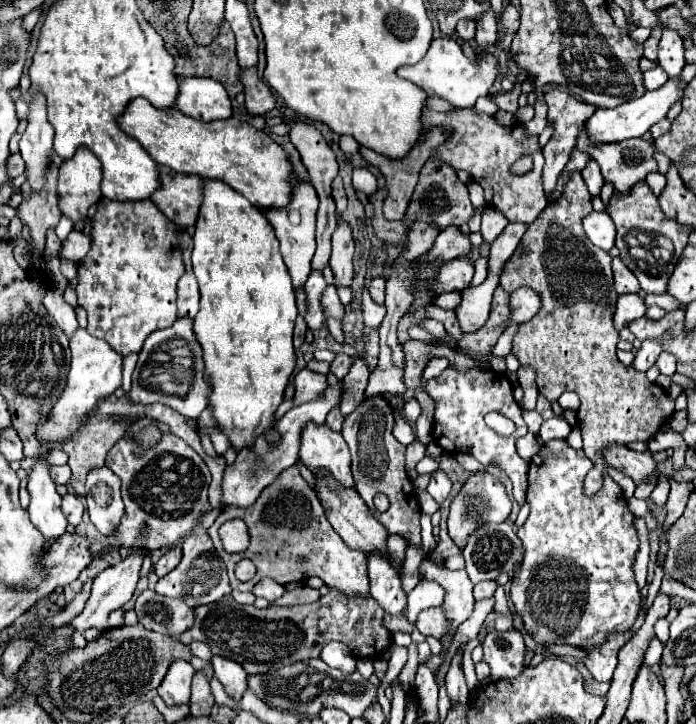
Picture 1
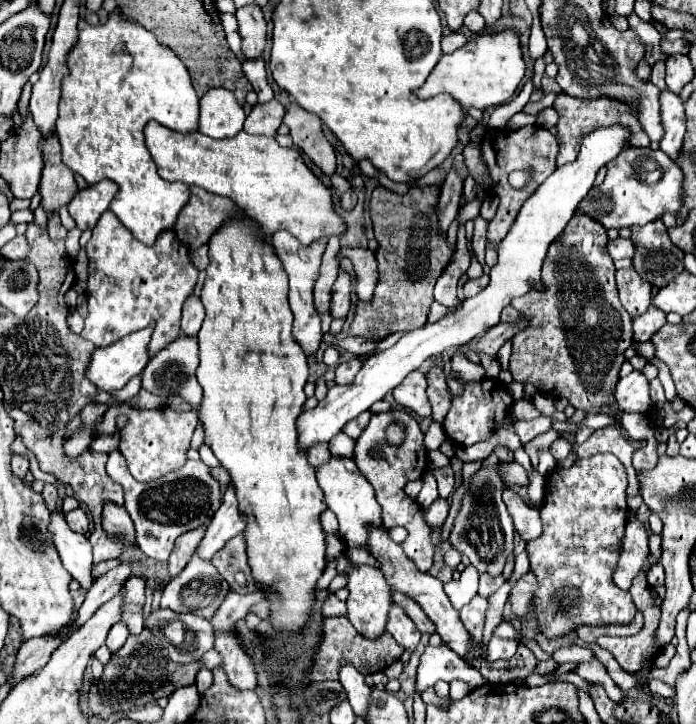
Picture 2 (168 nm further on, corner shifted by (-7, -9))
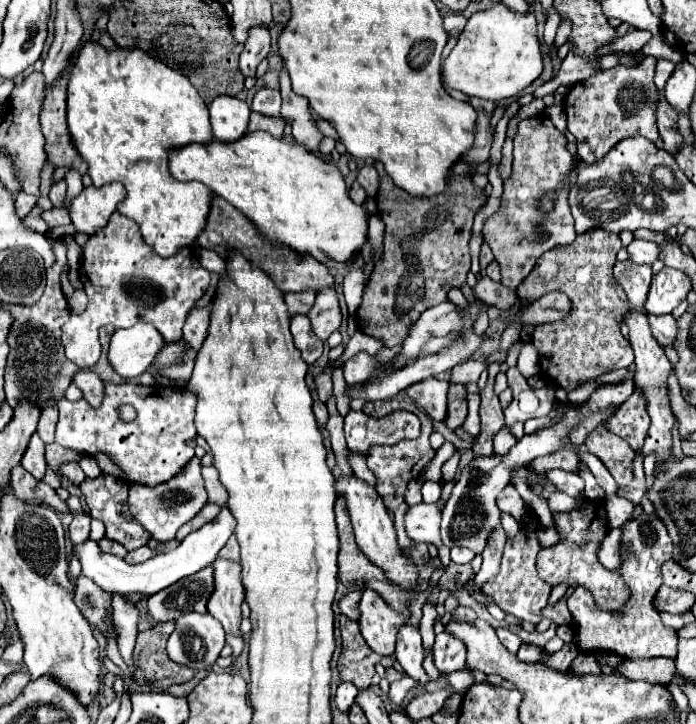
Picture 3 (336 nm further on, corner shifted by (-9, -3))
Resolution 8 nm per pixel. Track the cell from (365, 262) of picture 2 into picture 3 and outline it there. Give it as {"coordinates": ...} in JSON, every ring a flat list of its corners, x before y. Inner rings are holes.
{"coordinates":[[363,267,351,269,345,275,343,293,345,293,345,301,347,301,347,307,349,307,349,313,357,311,357,307,361,303,361,295,365,291,365,285,367,285,367,279,365,279,365,269]]}

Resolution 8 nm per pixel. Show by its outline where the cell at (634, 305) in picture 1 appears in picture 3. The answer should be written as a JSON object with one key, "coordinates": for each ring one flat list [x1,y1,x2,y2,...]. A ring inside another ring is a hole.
{"coordinates":[[649,313,647,319,649,319,649,325,651,325,651,333,659,341,659,345,671,345,673,339,675,339,675,333,677,333,675,331,677,323,675,323,673,315,653,315,653,313]]}

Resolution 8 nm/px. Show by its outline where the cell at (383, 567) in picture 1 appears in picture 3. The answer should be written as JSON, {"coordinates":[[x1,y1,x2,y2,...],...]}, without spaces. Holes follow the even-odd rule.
{"coordinates":[[409,623,401,625,397,633,397,649,395,649,397,661,401,663,403,671,415,679,419,685,427,683,427,675,421,667,423,663,423,647,421,647,421,633,419,627,413,627]]}

